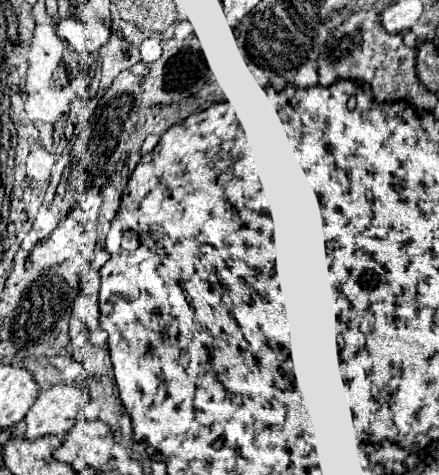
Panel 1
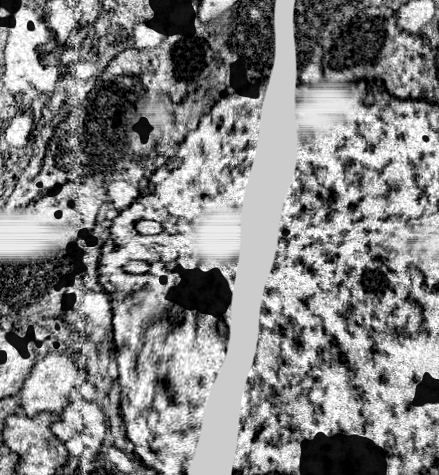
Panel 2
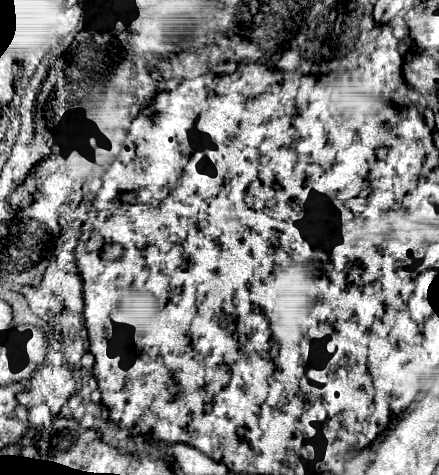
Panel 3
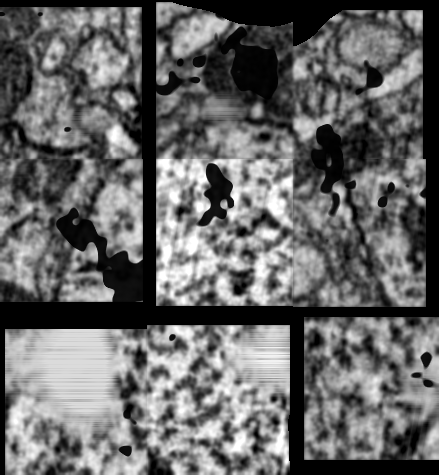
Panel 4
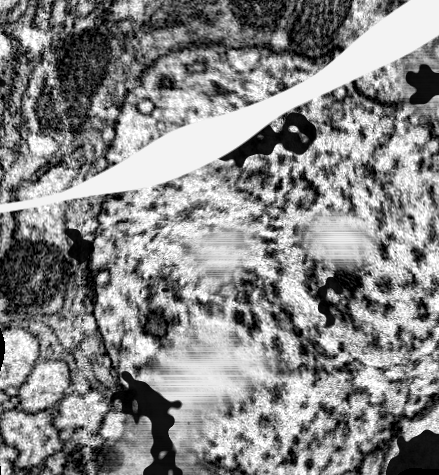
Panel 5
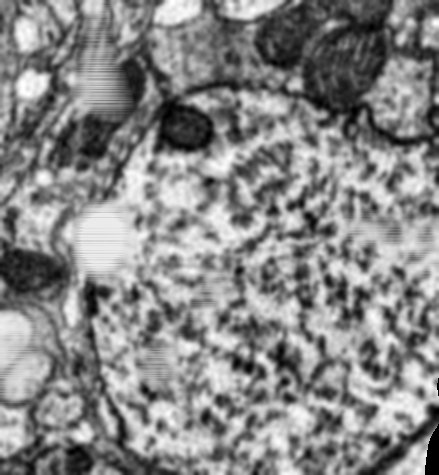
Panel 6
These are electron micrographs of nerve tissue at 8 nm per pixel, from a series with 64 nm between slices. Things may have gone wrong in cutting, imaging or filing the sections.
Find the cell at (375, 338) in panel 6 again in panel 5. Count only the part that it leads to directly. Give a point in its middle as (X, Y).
(298, 277)

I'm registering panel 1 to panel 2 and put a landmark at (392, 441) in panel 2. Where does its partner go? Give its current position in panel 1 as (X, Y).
(374, 430)

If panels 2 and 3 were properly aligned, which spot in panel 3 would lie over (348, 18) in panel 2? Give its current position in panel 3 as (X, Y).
(330, 9)

